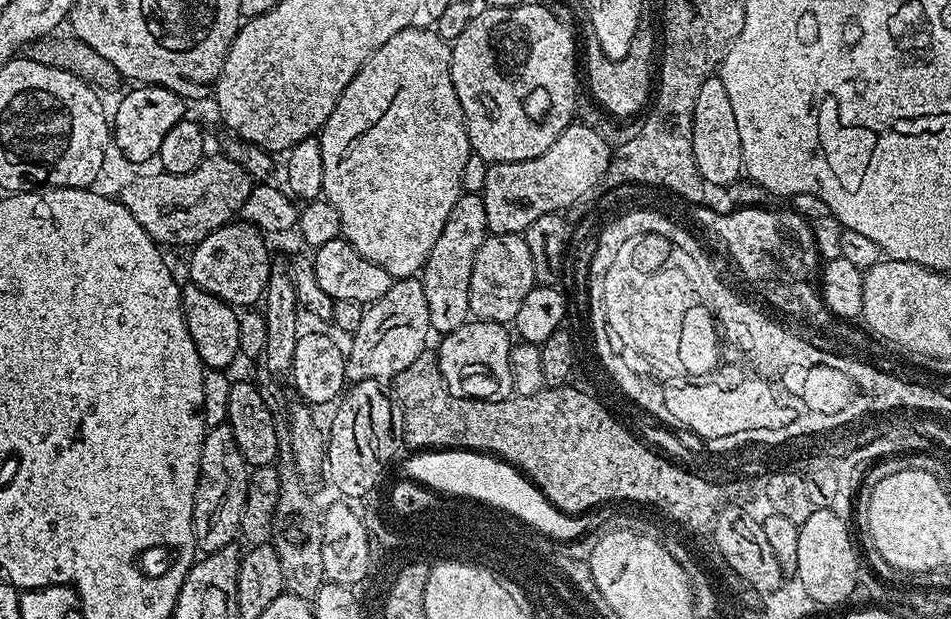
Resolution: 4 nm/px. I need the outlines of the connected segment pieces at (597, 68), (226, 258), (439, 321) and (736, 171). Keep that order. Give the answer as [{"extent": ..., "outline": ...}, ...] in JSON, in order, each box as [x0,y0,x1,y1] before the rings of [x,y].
[{"extent":[582,18,658,118],"outline":[[[648,18],[641,19],[638,30],[630,42],[630,50],[626,50],[626,58],[622,58],[621,60],[606,58],[606,54],[602,54],[602,50],[598,50],[600,43],[598,40],[592,38],[593,35],[594,34],[590,34],[590,40],[582,40],[582,60],[583,63],[584,60],[588,63],[588,88],[592,91],[589,92],[591,99],[595,100],[608,115],[617,118],[632,118],[635,117],[632,116],[635,112],[641,111],[640,113],[643,113],[654,92],[654,61],[658,56],[657,25],[655,28],[655,26],[648,21]]]},{"extent":[188,222,270,306],"outline":[[[245,222],[224,224],[211,232],[201,244],[191,249],[192,261],[188,264],[191,283],[202,290],[222,298],[233,306],[252,306],[261,299],[268,286],[270,255],[264,245],[265,237],[259,228]]]},{"extent":[422,194,490,333],"outline":[[[461,194],[454,202],[454,210],[450,210],[450,218],[446,218],[446,226],[442,226],[442,234],[438,234],[438,242],[434,242],[434,250],[430,250],[430,258],[422,269],[426,306],[430,310],[433,333],[453,332],[469,319],[470,274],[474,266],[474,258],[488,235],[490,233],[486,222],[483,195]]]},{"extent":[692,75,744,188],"outline":[[[719,75],[706,78],[698,89],[698,99],[694,102],[694,122],[692,123],[692,141],[694,142],[694,162],[698,162],[698,174],[705,185],[724,188],[735,185],[744,172],[742,158],[742,138],[738,138],[738,121],[734,118],[734,106],[730,102],[730,94],[726,94],[726,86]]]}]

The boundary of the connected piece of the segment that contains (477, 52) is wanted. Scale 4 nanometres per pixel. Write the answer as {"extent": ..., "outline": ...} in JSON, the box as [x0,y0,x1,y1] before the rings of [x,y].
{"extent":[451,2,578,164],"outline":[[[517,2],[512,8],[490,8],[487,6],[481,8],[481,12],[479,9],[473,15],[470,26],[466,26],[466,30],[462,30],[462,34],[458,34],[458,38],[451,41],[454,94],[462,106],[464,125],[466,126],[466,134],[468,135],[472,152],[477,156],[481,156],[489,164],[522,162],[530,158],[538,158],[538,154],[542,154],[546,150],[550,150],[550,146],[554,146],[558,134],[562,134],[562,130],[566,130],[569,124],[573,123],[574,117],[578,112],[578,95],[576,96],[576,60],[578,64],[577,37],[575,40],[572,37],[571,30],[550,9],[543,8],[540,4]]]}

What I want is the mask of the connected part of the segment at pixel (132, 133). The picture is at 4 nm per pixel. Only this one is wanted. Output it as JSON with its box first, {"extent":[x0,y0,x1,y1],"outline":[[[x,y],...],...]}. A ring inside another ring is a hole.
{"extent":[110,84,186,164],"outline":[[[145,84],[133,87],[133,92],[128,92],[120,100],[120,105],[116,108],[116,116],[110,120],[110,136],[114,141],[114,148],[121,152],[132,164],[144,164],[148,159],[155,157],[162,146],[162,138],[166,138],[170,126],[177,124],[179,120],[185,119],[186,101],[177,92],[171,92],[169,88],[162,88],[159,84]]]}

